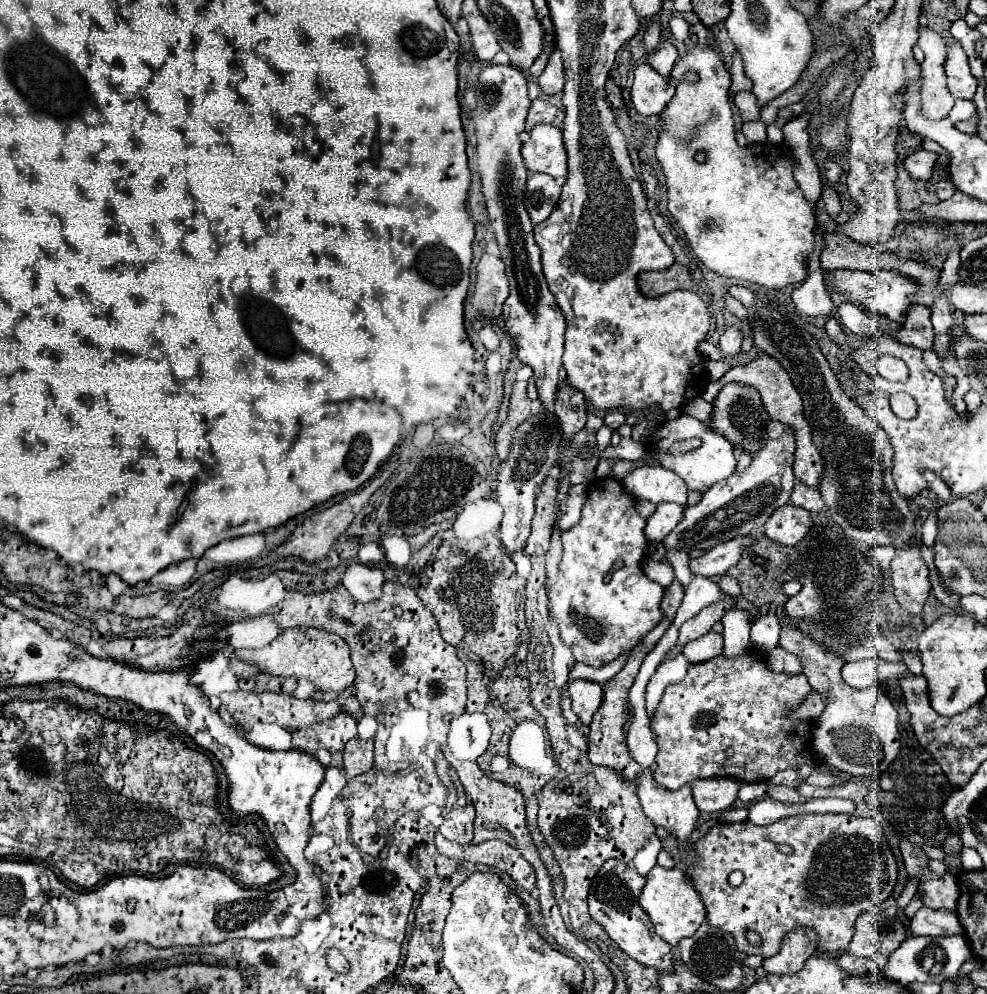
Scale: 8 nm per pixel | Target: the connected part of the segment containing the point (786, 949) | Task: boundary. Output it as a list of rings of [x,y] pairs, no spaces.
[[[798,928],[784,936],[780,952],[764,960],[768,974],[792,974],[804,968],[804,962],[818,950],[818,934],[812,928]]]

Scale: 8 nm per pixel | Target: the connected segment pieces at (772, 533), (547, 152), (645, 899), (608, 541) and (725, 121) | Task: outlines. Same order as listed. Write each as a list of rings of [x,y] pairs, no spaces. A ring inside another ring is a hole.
[[[786,504],[786,506],[780,506],[764,524],[764,534],[778,544],[796,546],[810,532],[812,526],[814,526],[814,520],[808,510]]]
[[[538,124],[530,140],[522,146],[522,156],[530,172],[544,172],[552,178],[566,180],[568,154],[562,142],[562,130],[548,124]]]
[[[654,866],[646,876],[646,886],[640,894],[640,906],[650,916],[656,934],[664,938],[670,946],[676,946],[682,938],[692,936],[706,920],[706,908],[700,900],[700,894],[694,890],[690,876],[680,868],[666,870],[662,866]]]
[[[608,476],[590,484],[580,522],[562,532],[564,552],[558,564],[556,580],[546,586],[546,596],[550,600],[550,612],[554,622],[558,624],[562,642],[582,664],[592,664],[594,668],[600,668],[600,664],[616,660],[620,652],[628,652],[628,648],[634,648],[664,618],[660,610],[664,588],[658,582],[648,580],[640,566],[648,546],[644,524],[646,520],[636,512],[636,498],[624,488],[620,480]]]
[[[696,46],[694,50],[690,50],[686,56],[682,56],[674,70],[670,72],[670,76],[678,78],[680,84],[676,88],[676,94],[672,96],[672,100],[668,102],[668,106],[662,110],[660,114],[660,122],[662,122],[662,130],[668,134],[668,136],[660,136],[658,138],[658,144],[656,144],[656,158],[664,170],[664,176],[666,176],[666,186],[668,186],[668,210],[672,212],[672,216],[676,218],[676,222],[680,224],[680,228],[684,230],[694,254],[716,274],[720,276],[726,276],[726,278],[738,278],[738,280],[748,280],[748,282],[754,282],[754,284],[762,284],[766,288],[784,288],[788,284],[798,284],[806,278],[806,268],[808,268],[808,256],[814,248],[814,228],[816,228],[816,216],[814,216],[814,206],[808,204],[808,200],[804,198],[798,182],[794,180],[794,164],[790,160],[784,158],[784,154],[780,152],[780,148],[772,148],[772,156],[768,156],[768,148],[749,148],[738,146],[736,138],[734,138],[734,122],[732,122],[732,108],[730,108],[730,98],[728,98],[728,88],[730,88],[730,74],[726,72],[724,68],[724,62],[722,58],[718,56],[718,52],[710,46]],[[686,70],[698,70],[698,76],[700,80],[696,84],[686,84],[682,82],[682,74]],[[704,124],[712,124],[712,132],[700,132],[700,128],[704,128]],[[684,146],[690,148],[690,154],[684,154]],[[698,152],[704,152],[706,154],[706,160],[704,162],[696,162],[694,156]]]

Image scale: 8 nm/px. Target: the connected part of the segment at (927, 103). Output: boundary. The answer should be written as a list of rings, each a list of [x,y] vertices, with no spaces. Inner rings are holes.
[[[920,28],[918,46],[926,54],[926,68],[922,68],[920,80],[920,114],[928,120],[942,120],[948,116],[954,100],[946,88],[944,60],[946,60],[946,42],[932,28]]]

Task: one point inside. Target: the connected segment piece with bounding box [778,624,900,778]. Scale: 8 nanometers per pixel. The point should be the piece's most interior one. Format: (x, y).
(857, 733)

